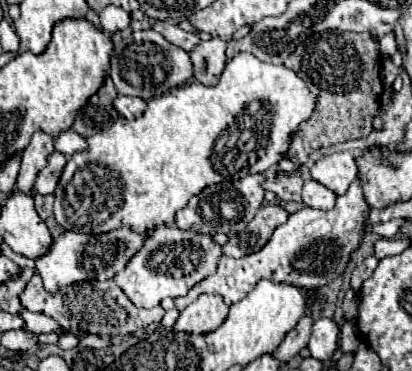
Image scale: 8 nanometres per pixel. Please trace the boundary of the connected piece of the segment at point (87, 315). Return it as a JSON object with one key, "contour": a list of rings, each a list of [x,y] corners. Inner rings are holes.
{"contour":[[[35,274],[27,282],[23,292],[19,294],[19,300],[21,300],[23,308],[55,318],[67,332],[87,332],[87,334],[97,334],[101,338],[133,334],[135,330],[139,330],[143,326],[149,326],[151,322],[161,322],[161,318],[165,314],[161,306],[155,306],[151,310],[145,310],[145,308],[139,310],[125,296],[125,292],[115,284],[115,280],[77,282],[77,284],[65,286],[65,290],[59,290],[57,294],[49,294],[41,286],[41,276]]]}

